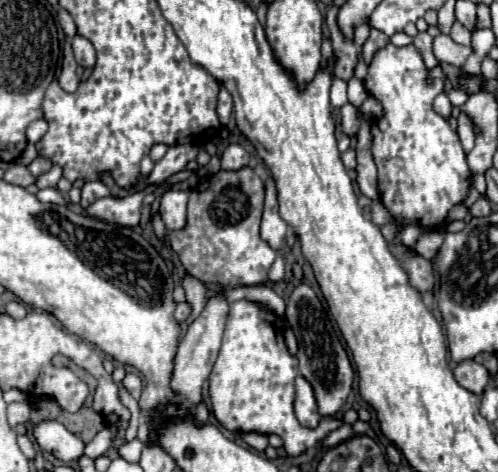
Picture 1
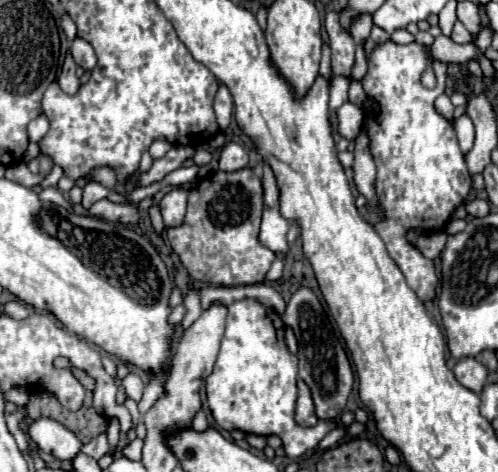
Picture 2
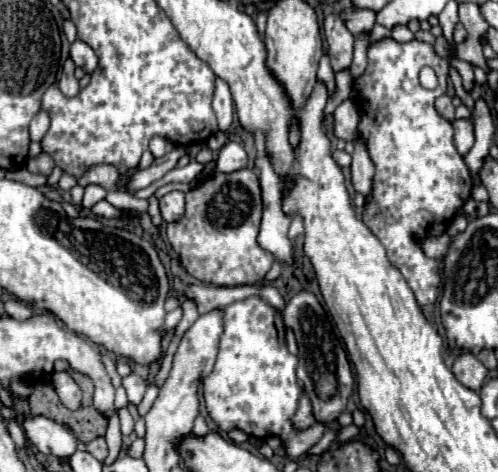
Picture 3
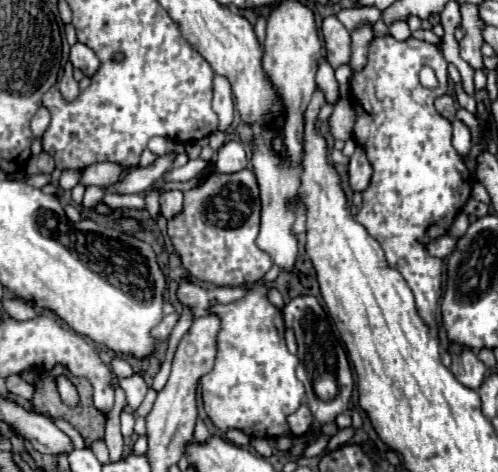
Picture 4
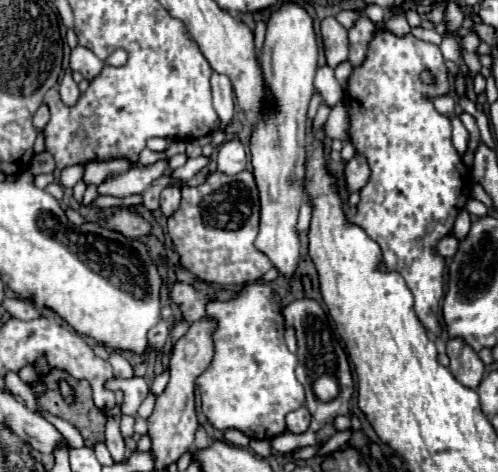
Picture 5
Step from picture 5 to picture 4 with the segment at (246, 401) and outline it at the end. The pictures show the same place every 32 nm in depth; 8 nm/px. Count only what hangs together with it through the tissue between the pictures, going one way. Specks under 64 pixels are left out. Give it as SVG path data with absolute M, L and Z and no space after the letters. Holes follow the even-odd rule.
M256 284L242 300L212 308L222 320L222 330L216 364L200 378L204 410L222 432L238 428L250 438L288 436L292 438L290 456L302 456L308 446L306 438L292 434L286 422L304 400L304 386L296 378L298 358L286 348L282 312L268 302L266 292L266 284Z

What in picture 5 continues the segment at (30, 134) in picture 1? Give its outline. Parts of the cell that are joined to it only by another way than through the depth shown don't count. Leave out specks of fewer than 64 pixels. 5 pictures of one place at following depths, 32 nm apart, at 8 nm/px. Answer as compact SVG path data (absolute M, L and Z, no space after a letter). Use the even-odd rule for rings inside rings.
M42 104L42 106L38 108L38 112L34 114L34 120L32 120L32 124L34 124L34 128L36 128L36 132L38 132L38 134L42 134L44 126L48 124L48 120L50 120L50 112L48 112L48 106L46 106L46 104Z

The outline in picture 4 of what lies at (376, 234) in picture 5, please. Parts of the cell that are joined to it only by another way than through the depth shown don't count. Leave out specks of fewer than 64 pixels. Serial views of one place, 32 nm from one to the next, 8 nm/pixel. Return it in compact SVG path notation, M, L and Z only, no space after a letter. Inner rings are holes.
M392 36L374 38L368 48L368 64L362 72L356 72L350 82L350 100L358 114L354 126L354 140L364 146L368 160L374 168L372 182L366 192L362 192L362 208L356 220L366 226L366 230L382 244L388 264L396 268L410 290L414 292L420 316L428 326L436 326L434 316L438 310L440 286L442 286L442 260L432 258L426 252L426 242L448 232L456 214L464 208L472 190L472 176L464 158L452 146L452 124L440 116L434 108L434 100L448 90L448 62L442 52L428 42L410 38L400 42ZM422 66L430 66L436 72L438 86L428 90L420 84L418 72Z

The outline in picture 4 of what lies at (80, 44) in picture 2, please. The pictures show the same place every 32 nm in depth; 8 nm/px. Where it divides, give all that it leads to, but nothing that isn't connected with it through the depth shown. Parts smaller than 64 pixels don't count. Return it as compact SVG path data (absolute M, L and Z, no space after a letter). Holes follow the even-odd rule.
M76 42L70 48L70 62L74 64L74 68L80 68L86 76L92 76L100 68L98 56L86 44L80 44L80 42Z

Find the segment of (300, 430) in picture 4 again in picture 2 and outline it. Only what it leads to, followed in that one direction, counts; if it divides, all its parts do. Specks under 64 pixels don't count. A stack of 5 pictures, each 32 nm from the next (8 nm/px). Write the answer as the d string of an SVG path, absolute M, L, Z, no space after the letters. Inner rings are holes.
M298 380L298 400L296 400L296 422L300 426L316 426L318 416L314 412L312 394L308 392L308 386L304 380Z

